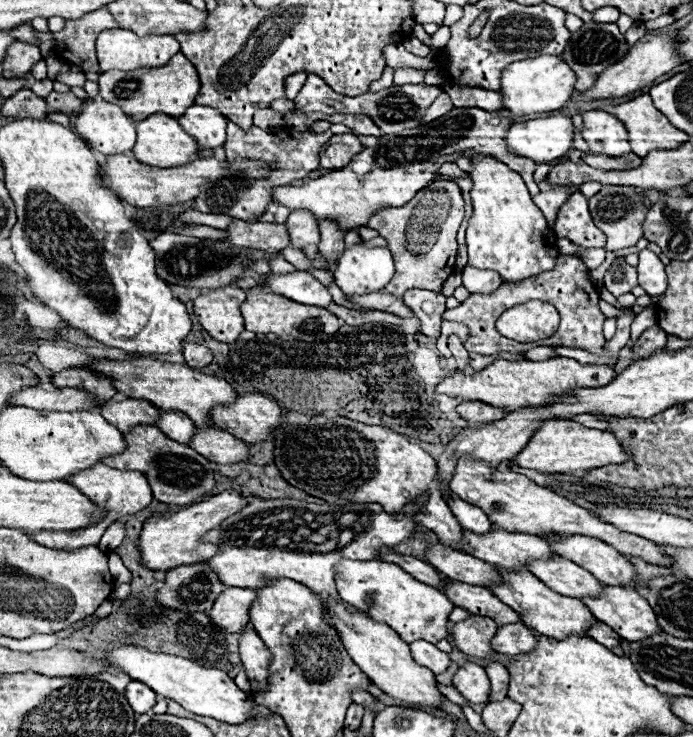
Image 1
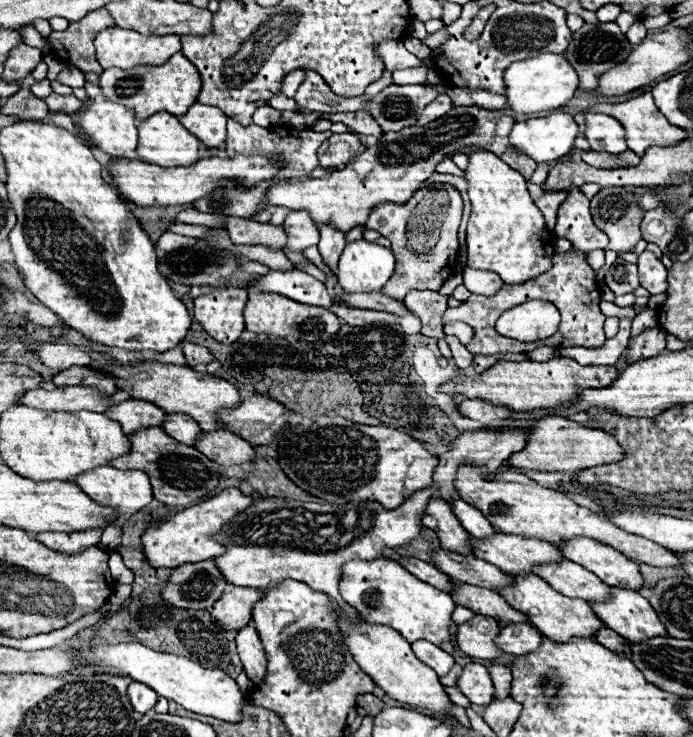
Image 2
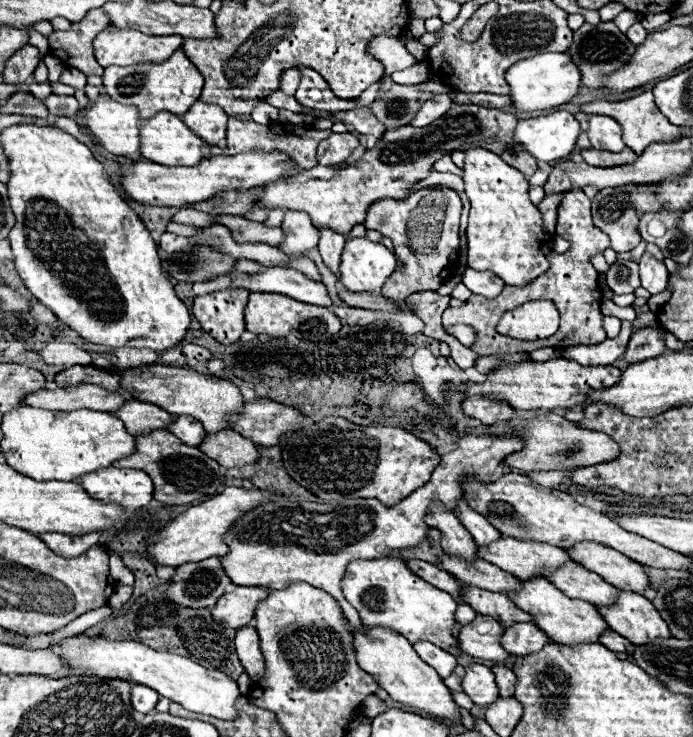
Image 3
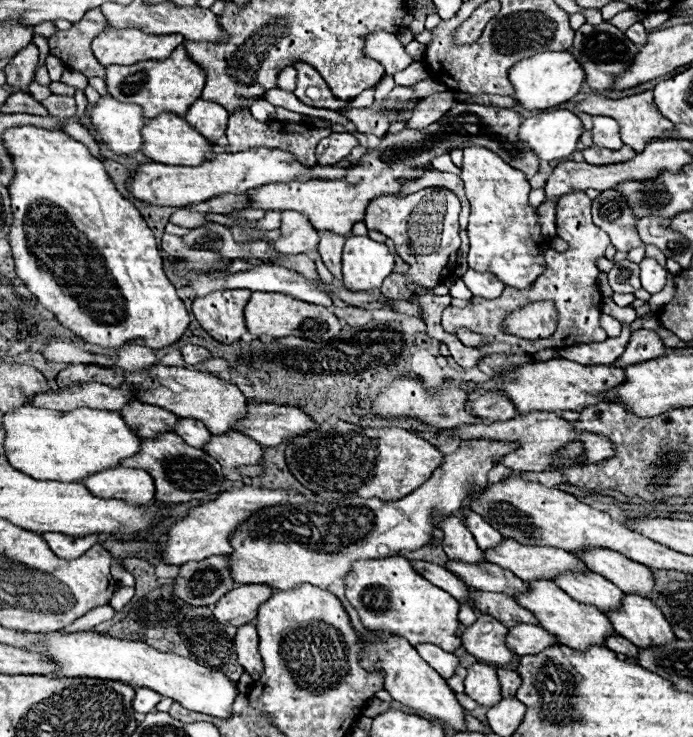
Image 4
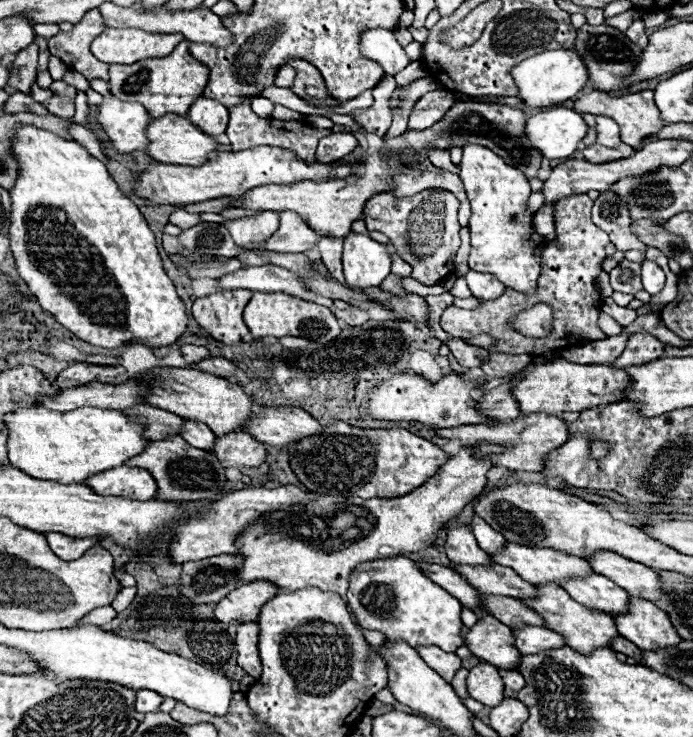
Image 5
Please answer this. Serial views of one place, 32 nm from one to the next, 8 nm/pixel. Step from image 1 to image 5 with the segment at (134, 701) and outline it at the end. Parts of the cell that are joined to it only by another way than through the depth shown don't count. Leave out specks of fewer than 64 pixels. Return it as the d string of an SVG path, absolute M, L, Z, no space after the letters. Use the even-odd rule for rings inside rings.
M138 690L136 692L136 710L142 714L152 714L160 708L162 700L164 698L152 690Z

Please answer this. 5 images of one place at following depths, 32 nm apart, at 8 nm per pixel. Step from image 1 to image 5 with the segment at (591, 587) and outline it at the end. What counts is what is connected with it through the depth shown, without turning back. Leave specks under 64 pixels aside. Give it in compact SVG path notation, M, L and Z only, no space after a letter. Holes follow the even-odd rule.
M592 574L584 580L562 582L562 588L582 606L600 610L606 614L626 614L628 612L628 592L616 586L610 578Z

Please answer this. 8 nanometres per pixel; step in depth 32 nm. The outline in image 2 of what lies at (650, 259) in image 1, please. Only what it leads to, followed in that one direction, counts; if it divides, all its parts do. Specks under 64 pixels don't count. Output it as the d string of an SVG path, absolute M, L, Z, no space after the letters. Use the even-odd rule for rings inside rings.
M645 250L638 256L638 272L640 286L646 288L650 294L666 292L666 266L652 252Z

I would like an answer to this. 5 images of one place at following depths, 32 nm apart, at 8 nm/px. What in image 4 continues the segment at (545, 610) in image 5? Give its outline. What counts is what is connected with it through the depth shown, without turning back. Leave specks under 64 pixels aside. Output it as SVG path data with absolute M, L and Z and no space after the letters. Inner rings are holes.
M532 582L528 594L520 594L514 598L520 606L534 612L536 618L540 620L542 628L546 628L550 634L558 636L558 640L566 646L572 646L576 650L588 650L588 646L604 646L606 644L606 648L610 648L614 652L622 652L628 658L636 658L638 648L632 646L632 642L628 642L626 638L620 638L618 634L614 634L612 622L608 622L608 616L604 612L596 610L594 606L582 606L582 602L568 598L568 594L564 594L564 590L560 590L554 582Z

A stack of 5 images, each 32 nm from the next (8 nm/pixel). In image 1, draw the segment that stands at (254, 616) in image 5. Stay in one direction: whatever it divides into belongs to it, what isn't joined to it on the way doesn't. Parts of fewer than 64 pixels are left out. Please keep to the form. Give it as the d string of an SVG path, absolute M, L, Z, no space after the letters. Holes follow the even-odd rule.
M228 588L214 602L208 616L212 622L226 632L240 632L248 624L248 610L256 600L256 590L252 588Z

